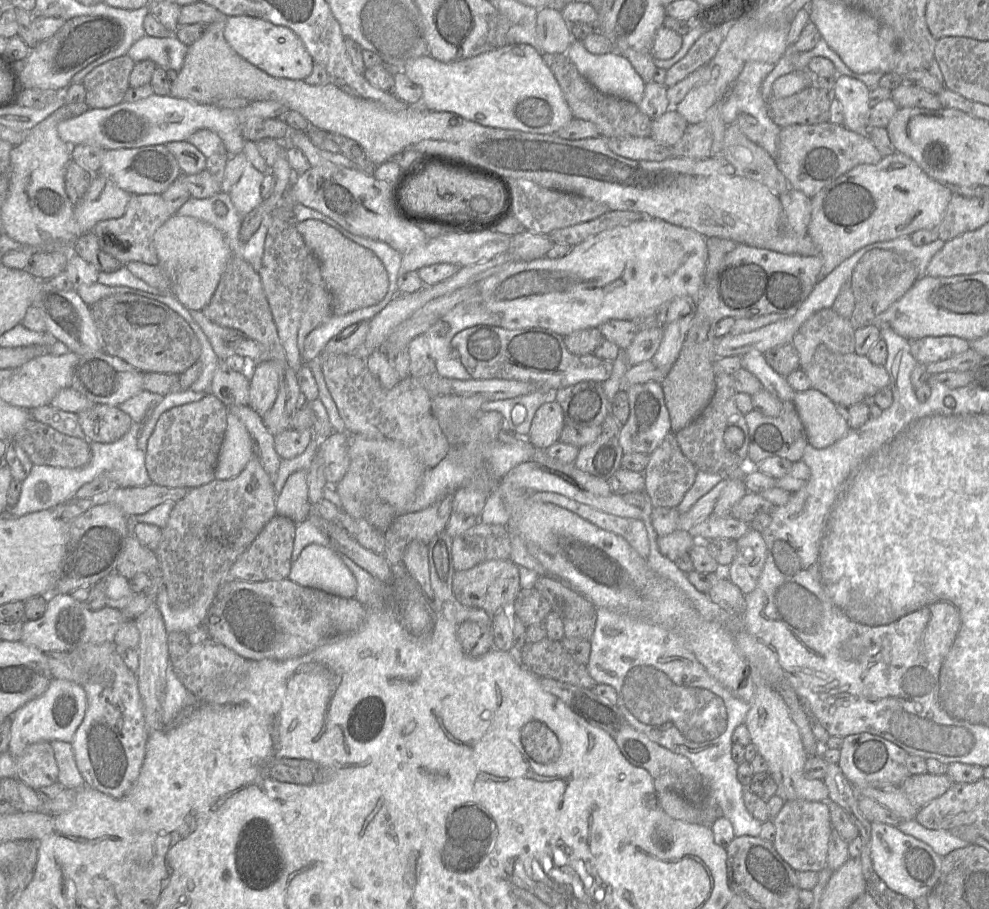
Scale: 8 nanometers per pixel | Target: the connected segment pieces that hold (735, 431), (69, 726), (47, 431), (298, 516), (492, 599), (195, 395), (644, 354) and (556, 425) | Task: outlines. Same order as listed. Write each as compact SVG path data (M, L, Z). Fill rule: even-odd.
M715 370L715 393L701 415L684 429L675 433L684 456L698 469L719 473L724 477L743 479L747 474L749 431L744 415L735 402L736 391L731 375Z
M53 678L41 695L25 703L11 716L12 723L7 751L16 757L29 744L37 741L72 742L76 730L83 721L86 709L87 694L80 684Z
M33 418L13 439L33 465L81 468L91 460L88 440L60 433Z
M299 470L287 479L276 496L276 514L290 518L294 523L303 522L311 512L308 499L308 471Z
M489 560L470 569L455 571L453 576L453 594L464 606L479 608L494 615L506 606L512 606L521 590L519 566L512 560Z
M191 389L186 391L173 391L167 395L164 395L152 410L154 413L148 419L142 435L138 440L138 448L146 450L148 439L151 436L155 428L155 424L162 413L177 406L199 401L206 395L207 394L205 392L195 392Z
M663 327L641 329L623 353L629 366L651 360L663 338Z
M556 401L541 405L533 417L527 440L537 449L559 442L564 428L563 411Z

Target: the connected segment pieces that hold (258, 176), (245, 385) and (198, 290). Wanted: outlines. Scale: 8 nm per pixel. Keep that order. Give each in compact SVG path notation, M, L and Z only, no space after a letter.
M248 162L238 182L229 189L229 196L242 217L262 203L260 189L264 176Z
M219 359L215 370L211 393L227 407L249 405L250 383L244 372L234 371Z
M176 214L154 234L157 266L171 281L176 299L188 310L202 310L211 301L233 252L224 235L209 223L191 216Z

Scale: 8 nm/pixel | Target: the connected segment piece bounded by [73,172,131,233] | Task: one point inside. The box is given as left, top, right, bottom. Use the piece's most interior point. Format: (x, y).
(104, 199)

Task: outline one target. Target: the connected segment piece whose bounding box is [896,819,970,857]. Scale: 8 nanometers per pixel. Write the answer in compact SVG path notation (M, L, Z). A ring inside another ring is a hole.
M915 819L901 821L896 828L906 835L913 836L929 845L936 854L944 857L951 851L965 848L969 842L954 836L948 830L932 830L919 824Z

